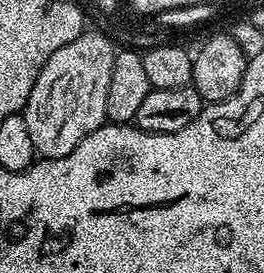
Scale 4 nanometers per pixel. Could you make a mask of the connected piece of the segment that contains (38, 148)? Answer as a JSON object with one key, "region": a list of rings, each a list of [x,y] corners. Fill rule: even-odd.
{"region":[[[86,30],[74,42],[66,42],[62,50],[50,54],[22,113],[37,157],[53,160],[70,154],[86,134],[94,134],[108,120],[106,94],[117,51],[111,35]]]}

